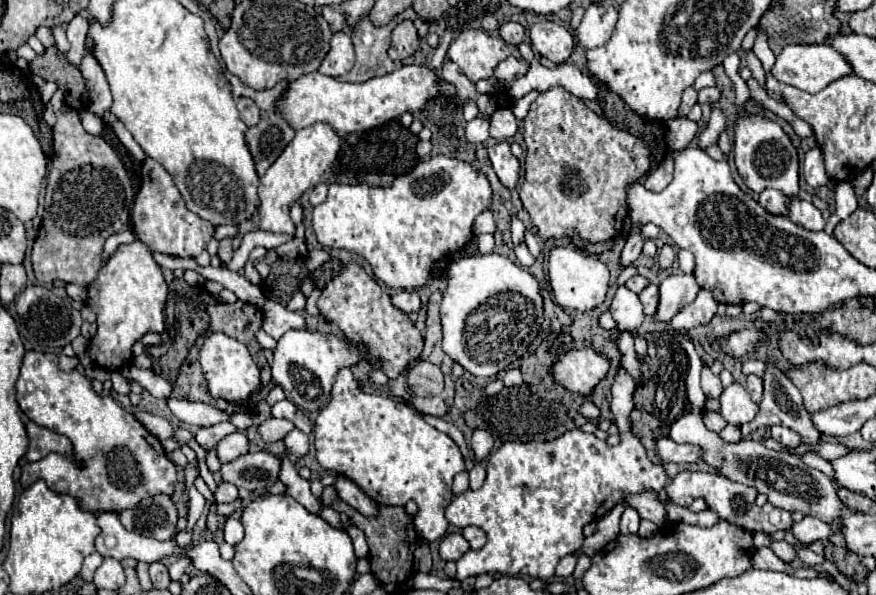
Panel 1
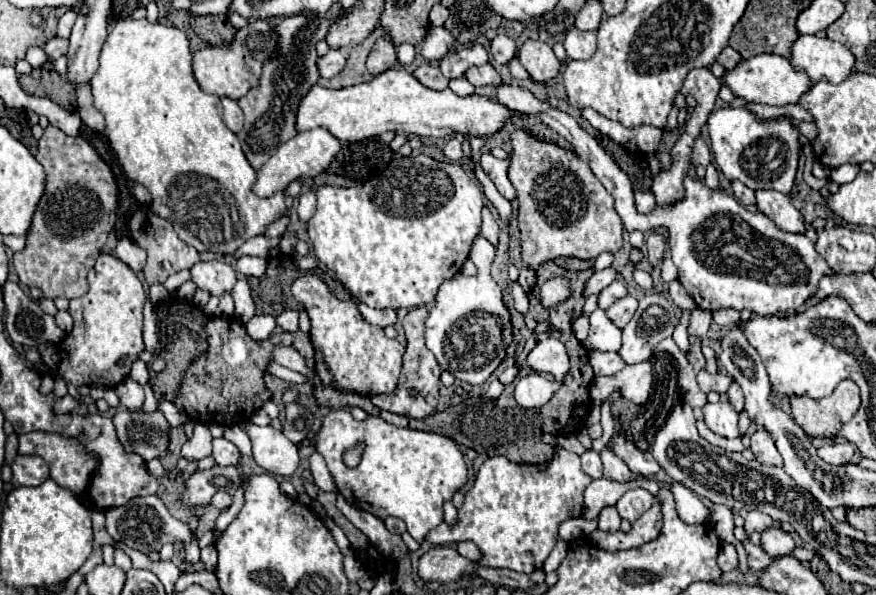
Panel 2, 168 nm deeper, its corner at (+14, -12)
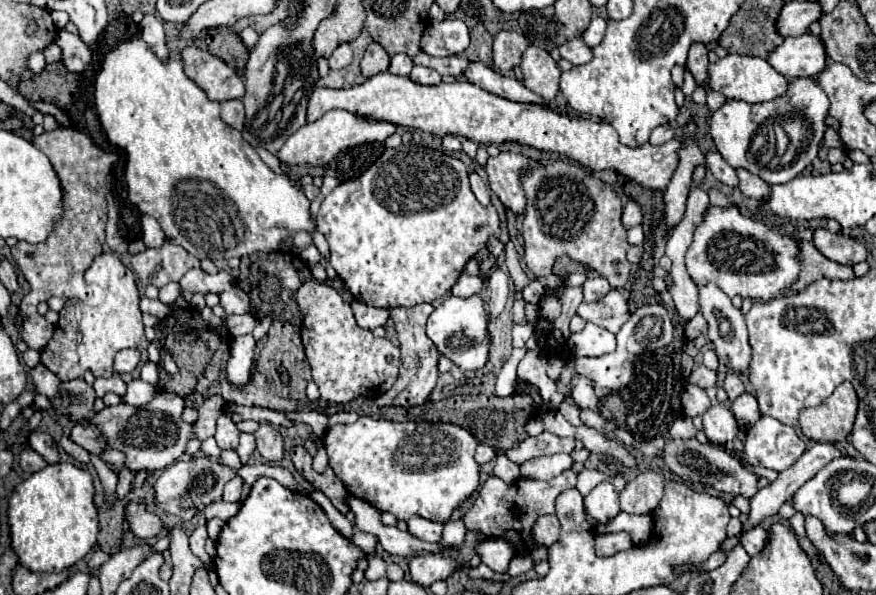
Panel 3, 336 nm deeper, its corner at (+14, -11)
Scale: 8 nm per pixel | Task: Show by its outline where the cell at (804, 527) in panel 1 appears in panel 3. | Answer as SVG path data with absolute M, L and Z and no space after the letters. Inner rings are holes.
M757 525L757 527L753 527L753 529L741 531L741 533L735 535L735 537L727 537L727 539L721 543L721 549L719 549L719 551L731 553L733 547L741 545L749 555L757 555L757 553L763 549L763 545L767 543L767 537L769 537L769 533L767 533L761 525Z

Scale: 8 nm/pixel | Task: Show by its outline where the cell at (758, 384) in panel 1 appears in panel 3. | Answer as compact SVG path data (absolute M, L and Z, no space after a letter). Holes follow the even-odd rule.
M727 373L725 377L725 383L723 383L727 395L729 395L729 401L735 401L739 395L745 393L745 387L743 387L743 381L737 373Z

